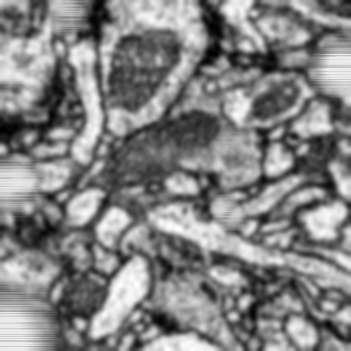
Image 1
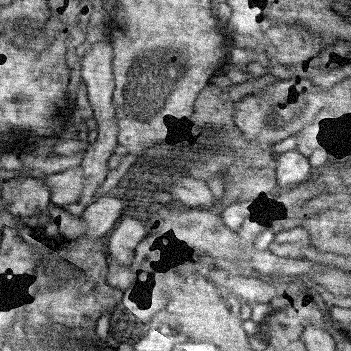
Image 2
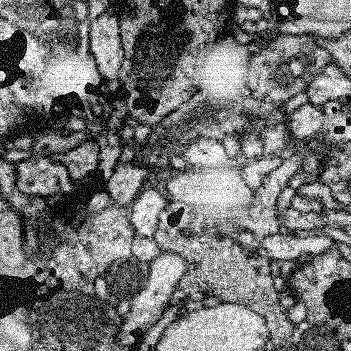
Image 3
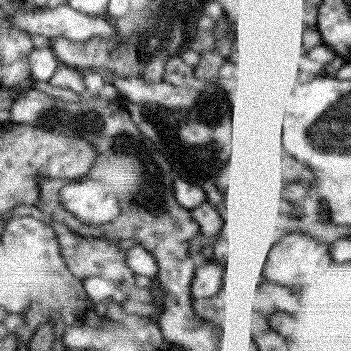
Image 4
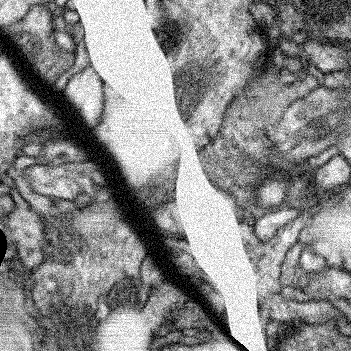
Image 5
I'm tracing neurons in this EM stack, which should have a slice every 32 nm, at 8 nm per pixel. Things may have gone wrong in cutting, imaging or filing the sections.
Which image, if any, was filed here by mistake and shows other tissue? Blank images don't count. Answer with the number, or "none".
4

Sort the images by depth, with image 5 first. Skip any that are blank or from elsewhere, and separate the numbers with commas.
5, 3, 2, 1

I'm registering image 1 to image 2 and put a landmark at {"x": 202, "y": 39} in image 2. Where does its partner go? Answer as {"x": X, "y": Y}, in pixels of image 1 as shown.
{"x": 189, "y": 28}

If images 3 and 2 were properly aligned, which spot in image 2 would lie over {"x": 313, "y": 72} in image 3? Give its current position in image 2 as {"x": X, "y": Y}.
{"x": 302, "y": 119}

